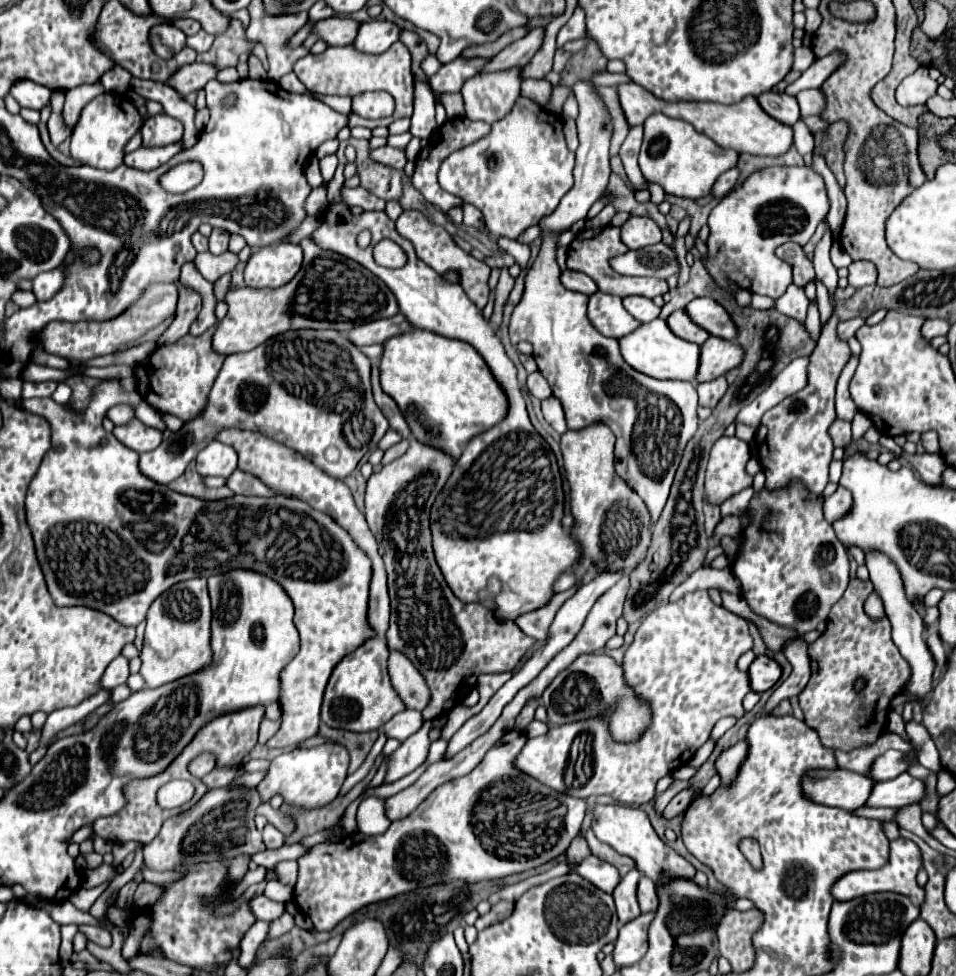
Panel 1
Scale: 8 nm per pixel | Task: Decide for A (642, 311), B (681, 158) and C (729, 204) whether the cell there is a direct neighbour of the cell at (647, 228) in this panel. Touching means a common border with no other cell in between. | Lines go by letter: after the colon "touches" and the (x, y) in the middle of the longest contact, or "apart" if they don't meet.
A: apart
B: apart
C: apart

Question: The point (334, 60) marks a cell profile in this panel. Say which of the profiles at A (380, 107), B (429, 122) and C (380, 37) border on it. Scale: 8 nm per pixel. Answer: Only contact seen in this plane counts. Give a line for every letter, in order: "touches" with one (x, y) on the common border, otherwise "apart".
A: touches (373, 91)
B: touches (413, 98)
C: touches (373, 53)

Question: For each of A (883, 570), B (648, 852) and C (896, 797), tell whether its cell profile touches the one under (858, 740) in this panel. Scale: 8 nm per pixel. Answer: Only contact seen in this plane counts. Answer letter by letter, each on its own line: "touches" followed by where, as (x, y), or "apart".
A: touches (899, 651)
B: apart
C: apart

